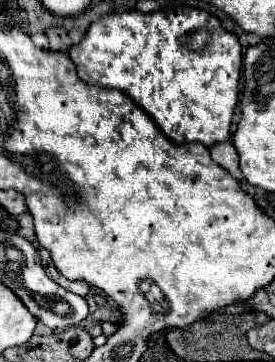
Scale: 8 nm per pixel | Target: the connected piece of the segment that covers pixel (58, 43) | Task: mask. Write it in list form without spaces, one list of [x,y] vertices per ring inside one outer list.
[[[49,27],[49,29],[45,31],[45,35],[47,35],[49,47],[51,47],[53,51],[63,51],[63,53],[67,53],[69,47],[73,45],[71,37],[67,35],[67,31],[65,31],[63,27]]]

